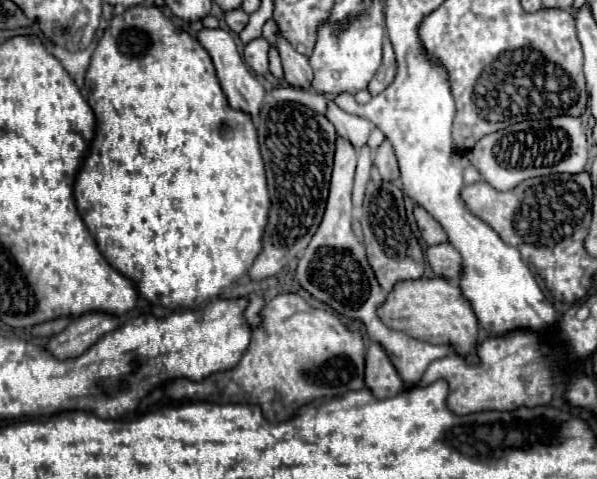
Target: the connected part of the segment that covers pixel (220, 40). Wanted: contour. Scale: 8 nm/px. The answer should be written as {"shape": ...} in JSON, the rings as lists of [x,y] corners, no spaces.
{"shape":[[[205,28],[205,30],[201,30],[201,32],[197,34],[197,40],[203,44],[203,48],[207,48],[209,56],[211,56],[211,60],[213,60],[213,64],[215,64],[217,78],[219,78],[219,82],[221,82],[221,88],[223,88],[225,96],[227,96],[227,104],[231,104],[231,108],[235,108],[235,110],[247,112],[251,118],[259,116],[261,106],[263,106],[263,102],[265,102],[265,88],[263,88],[263,84],[247,70],[247,66],[243,64],[239,52],[237,52],[237,46],[235,46],[235,42],[233,42],[233,38],[231,38],[231,34],[225,32],[225,30],[221,30],[221,28],[217,28],[217,30],[207,30],[207,28]]]}

